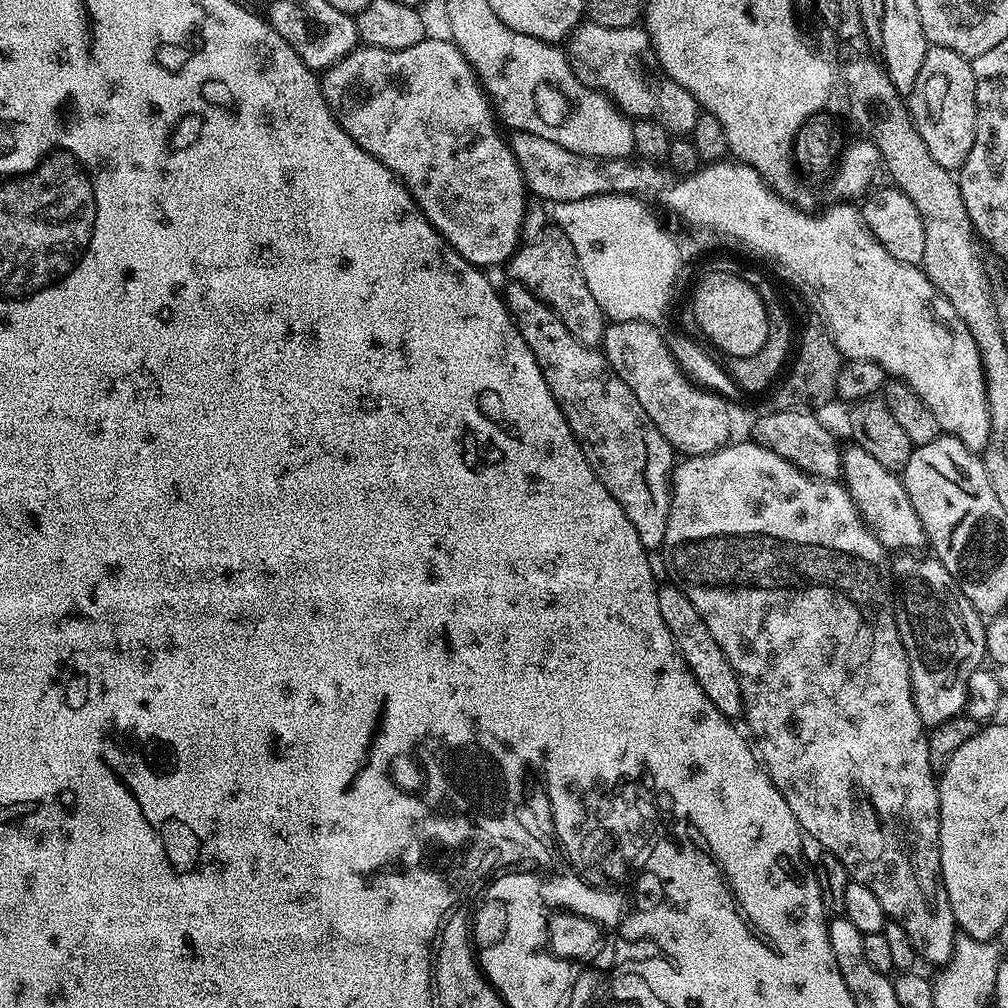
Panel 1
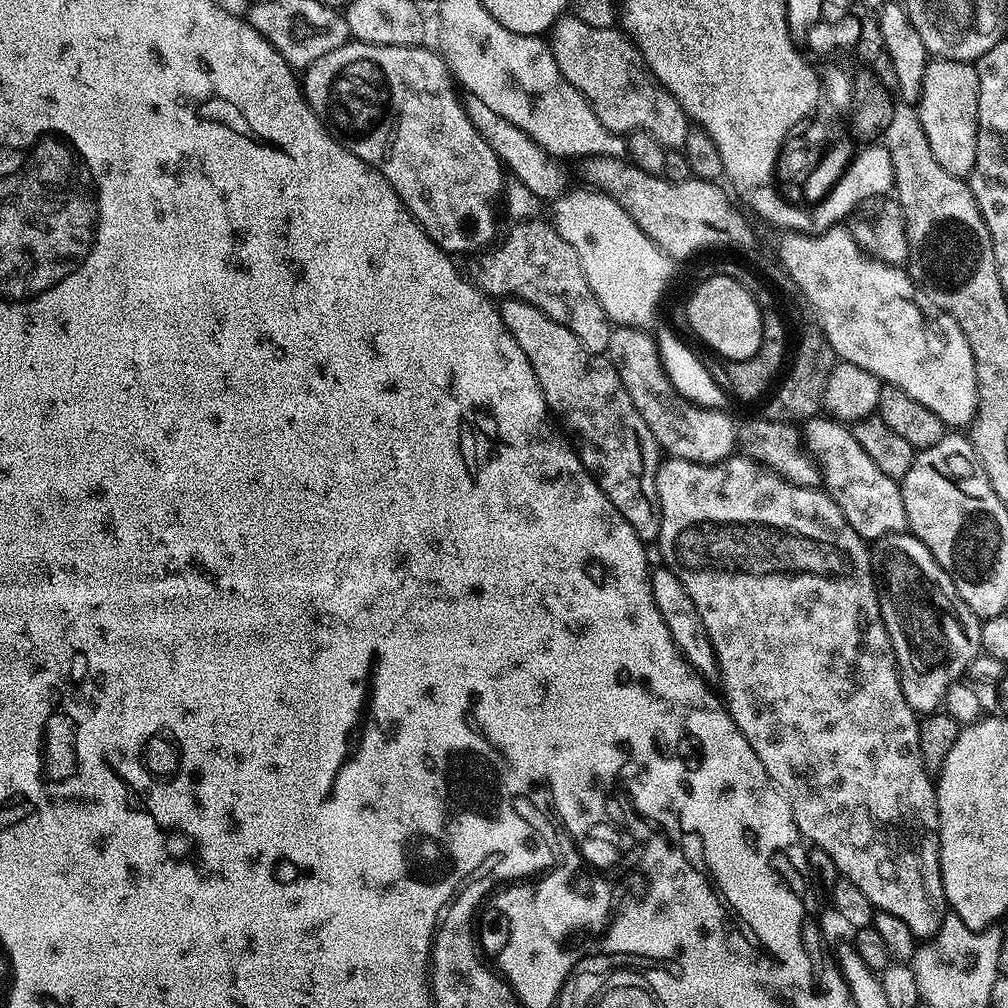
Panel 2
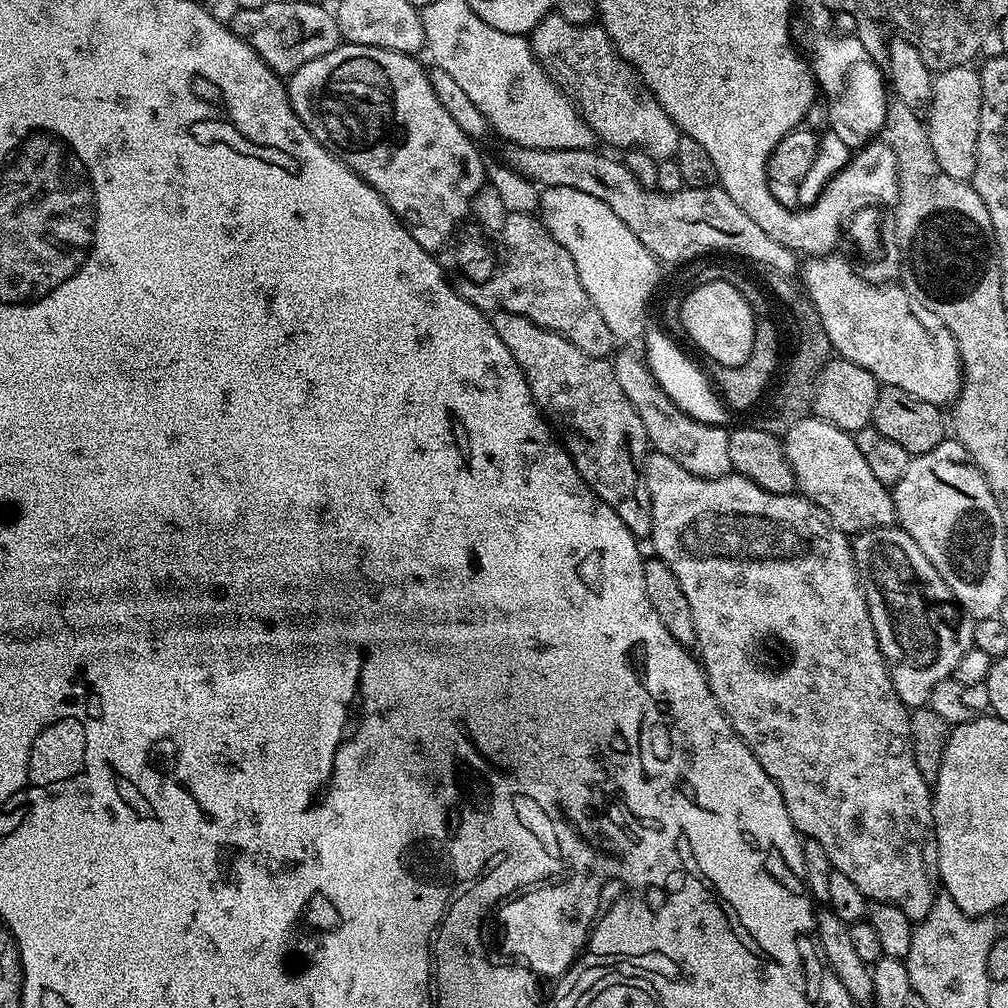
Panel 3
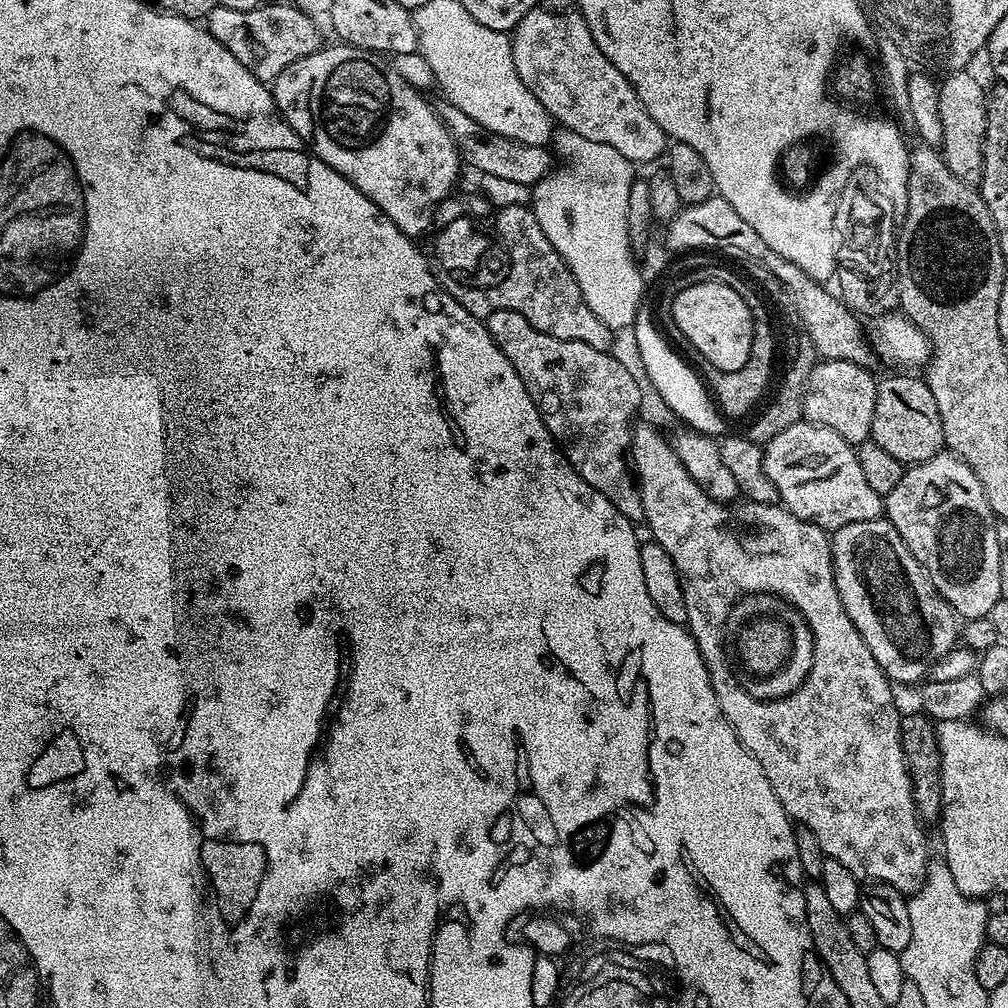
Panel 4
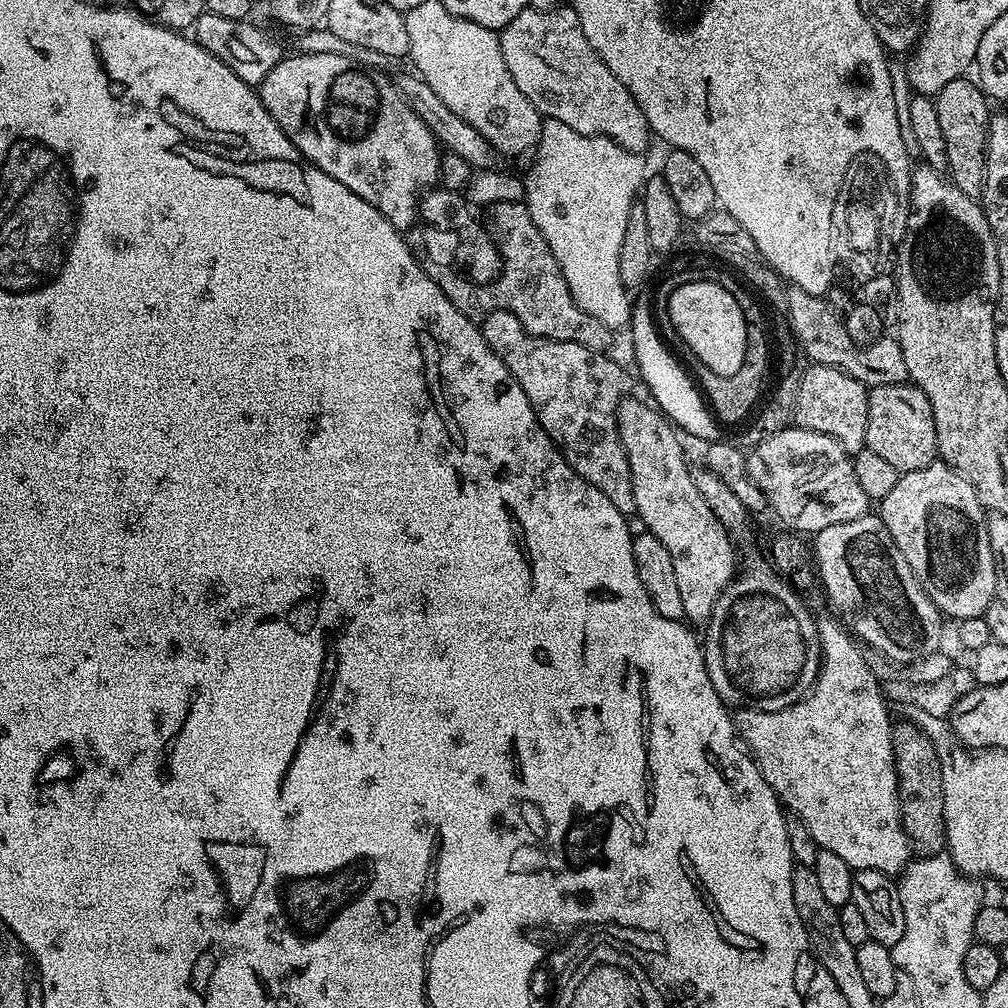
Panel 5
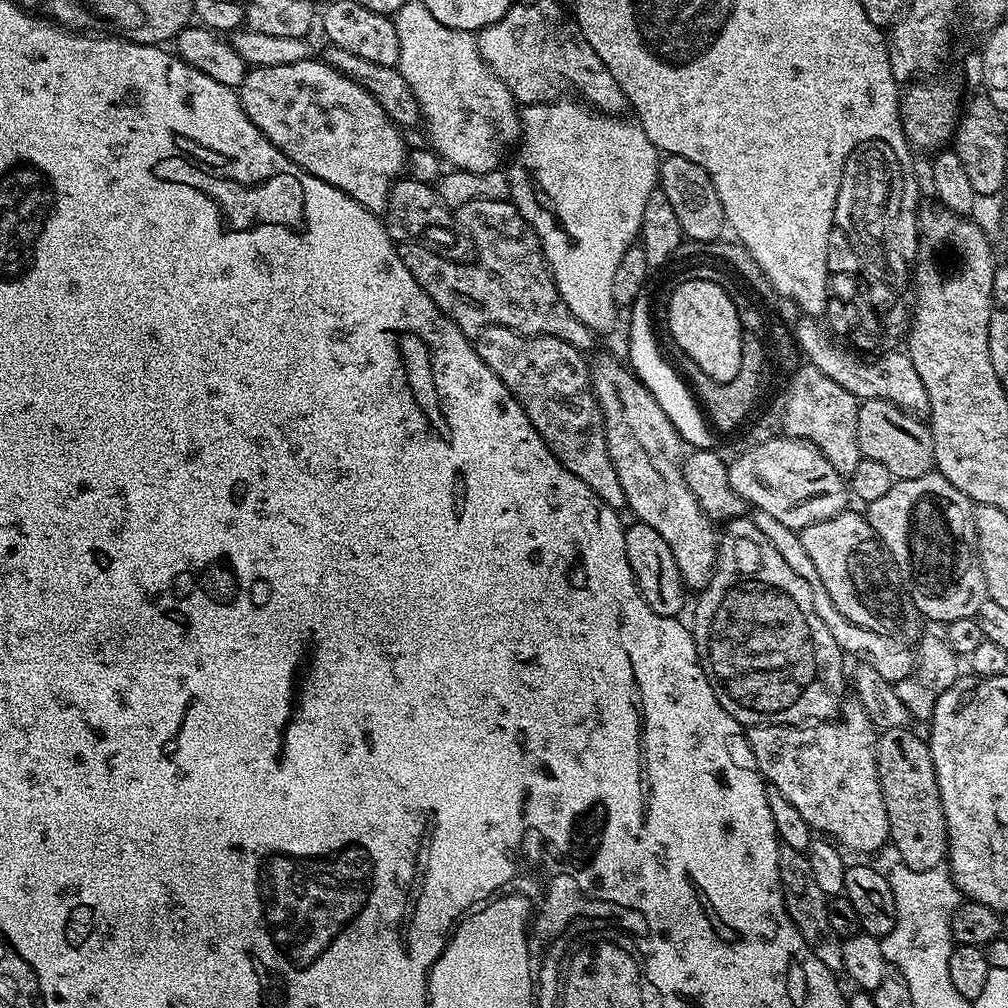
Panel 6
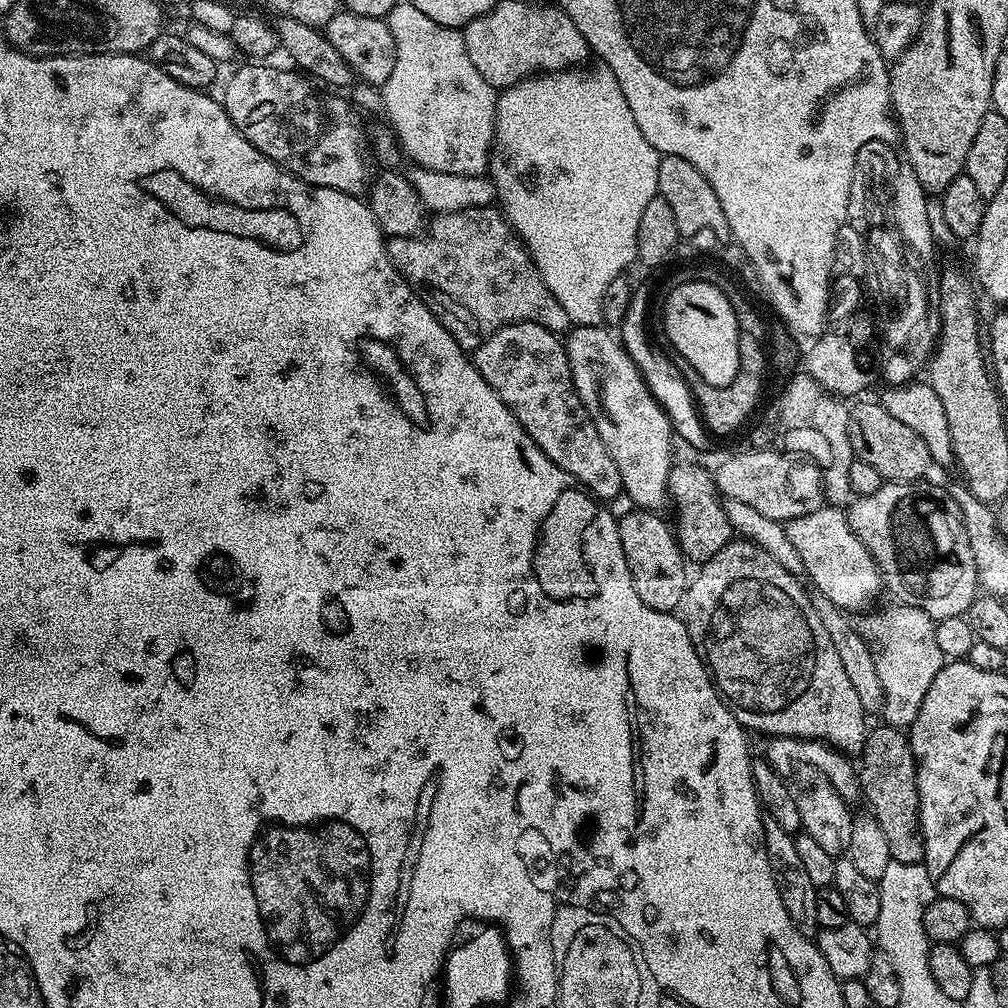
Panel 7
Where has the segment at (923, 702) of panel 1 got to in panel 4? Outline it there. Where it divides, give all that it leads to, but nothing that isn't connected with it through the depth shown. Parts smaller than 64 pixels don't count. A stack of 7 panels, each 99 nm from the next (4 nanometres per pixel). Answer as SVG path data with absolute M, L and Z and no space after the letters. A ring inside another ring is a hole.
M887 518L850 522L835 529L830 539L838 598L842 598L842 606L846 606L846 614L850 614L850 622L854 622L858 634L862 634L866 646L870 646L874 662L878 662L878 666L893 685L919 685L931 673L932 667L949 650L957 647L962 624L955 610L950 602L946 602L946 598L942 598L942 594L938 594L924 568L916 561L914 554L910 554L906 542L902 542L898 530L894 530Z

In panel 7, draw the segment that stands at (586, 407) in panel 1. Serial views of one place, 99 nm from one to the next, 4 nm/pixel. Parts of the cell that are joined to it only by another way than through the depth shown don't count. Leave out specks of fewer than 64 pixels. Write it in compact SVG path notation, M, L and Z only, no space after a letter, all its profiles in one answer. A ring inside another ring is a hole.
M534 322L521 324L507 324L505 328L498 329L486 342L482 342L474 349L474 363L478 374L486 378L486 382L502 398L502 402L518 418L518 422L534 438L534 442L566 474L576 479L577 484L583 486L595 499L609 502L622 492L622 474L618 474L618 466L614 466L614 458L602 446L602 438L598 438L598 430L594 426L592 416L582 406L582 398L578 398L574 378L570 374L570 362L564 349L564 340L557 333L546 330Z

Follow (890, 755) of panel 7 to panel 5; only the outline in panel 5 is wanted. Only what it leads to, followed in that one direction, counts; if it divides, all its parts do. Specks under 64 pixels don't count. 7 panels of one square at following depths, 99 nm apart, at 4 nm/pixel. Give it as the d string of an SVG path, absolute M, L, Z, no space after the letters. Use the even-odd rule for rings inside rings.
M896 722L892 726L892 749L896 763L896 781L900 787L900 827L906 830L913 853L921 857L945 851L944 787L942 768L934 742L918 726Z

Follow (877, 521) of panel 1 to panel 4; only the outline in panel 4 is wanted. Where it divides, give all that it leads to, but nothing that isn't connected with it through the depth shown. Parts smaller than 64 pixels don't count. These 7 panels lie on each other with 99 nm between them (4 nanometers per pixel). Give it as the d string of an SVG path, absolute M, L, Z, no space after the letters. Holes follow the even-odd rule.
M795 422L787 426L768 443L763 445L764 469L766 478L778 486L780 504L793 512L800 520L809 520L825 530L835 530L850 522L866 522L881 519L884 512L884 500L866 482L862 475L862 466L858 466L858 458L853 445L846 443L834 430L823 428L817 424Z

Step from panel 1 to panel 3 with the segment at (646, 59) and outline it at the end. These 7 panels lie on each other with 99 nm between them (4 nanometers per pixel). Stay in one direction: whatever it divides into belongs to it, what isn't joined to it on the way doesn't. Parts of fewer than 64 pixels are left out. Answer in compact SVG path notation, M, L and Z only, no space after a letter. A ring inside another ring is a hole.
M549 14L544 16L542 22L538 22L536 29L530 33L530 43L537 62L544 67L544 73L562 91L568 93L577 112L583 116L584 123L592 127L597 141L605 140L610 147L620 148L619 150L641 148L658 161L675 157L682 135L680 128L672 121L670 114L662 110L651 90L645 84L638 83L635 71L618 55L603 28L592 24L566 22L566 18Z

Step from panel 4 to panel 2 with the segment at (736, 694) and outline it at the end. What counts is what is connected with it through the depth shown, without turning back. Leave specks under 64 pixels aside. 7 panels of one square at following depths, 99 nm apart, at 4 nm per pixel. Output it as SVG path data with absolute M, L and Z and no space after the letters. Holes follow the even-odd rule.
M733 454L717 464L664 458L661 459L656 481L662 510L658 547L664 555L663 563L680 579L682 586L686 586L686 594L690 594L694 606L698 606L702 626L706 626L706 634L718 658L719 683L724 686L722 696L728 713L746 742L750 742L754 754L758 754L758 762L766 766L766 774L772 784L786 798L801 837L809 845L826 850L826 854L834 858L834 866L841 877L854 882L854 886L870 898L873 909L902 918L902 922L906 922L918 938L935 937L950 912L940 877L940 815L936 786L922 762L918 714L906 702L906 694L902 694L896 655L880 613L878 584L874 579L874 556L869 545L854 530L854 526L846 522L842 510L827 491L794 486L794 482L743 454Z

